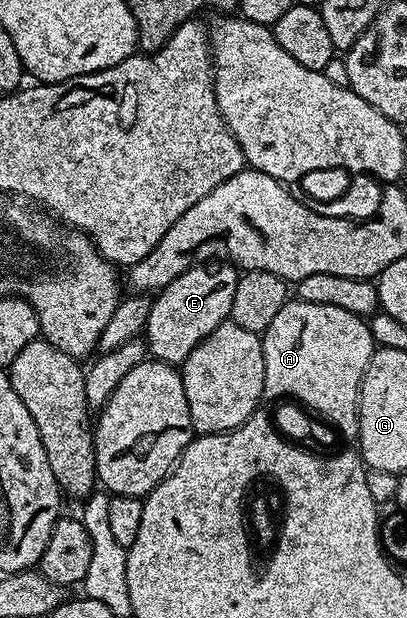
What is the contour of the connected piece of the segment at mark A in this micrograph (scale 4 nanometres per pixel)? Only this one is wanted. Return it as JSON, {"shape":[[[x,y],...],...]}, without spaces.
{"shape":[[[289,299],[262,335],[264,397],[291,399],[315,411],[342,436],[359,438],[360,384],[373,352],[372,332],[365,318],[342,311],[342,307]]]}

